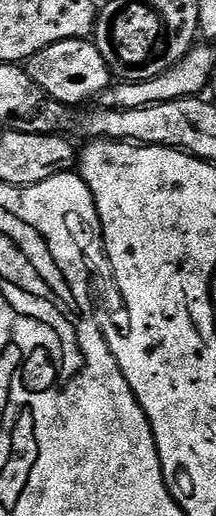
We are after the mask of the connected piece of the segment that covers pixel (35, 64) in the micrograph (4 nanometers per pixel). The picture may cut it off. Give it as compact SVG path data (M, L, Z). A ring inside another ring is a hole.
M88 38L50 44L50 48L42 48L42 52L28 59L26 69L38 88L69 108L76 108L79 102L88 102L91 98L92 101L99 99L114 82L112 71L108 69L106 60L102 60L102 52L98 52L95 41Z

